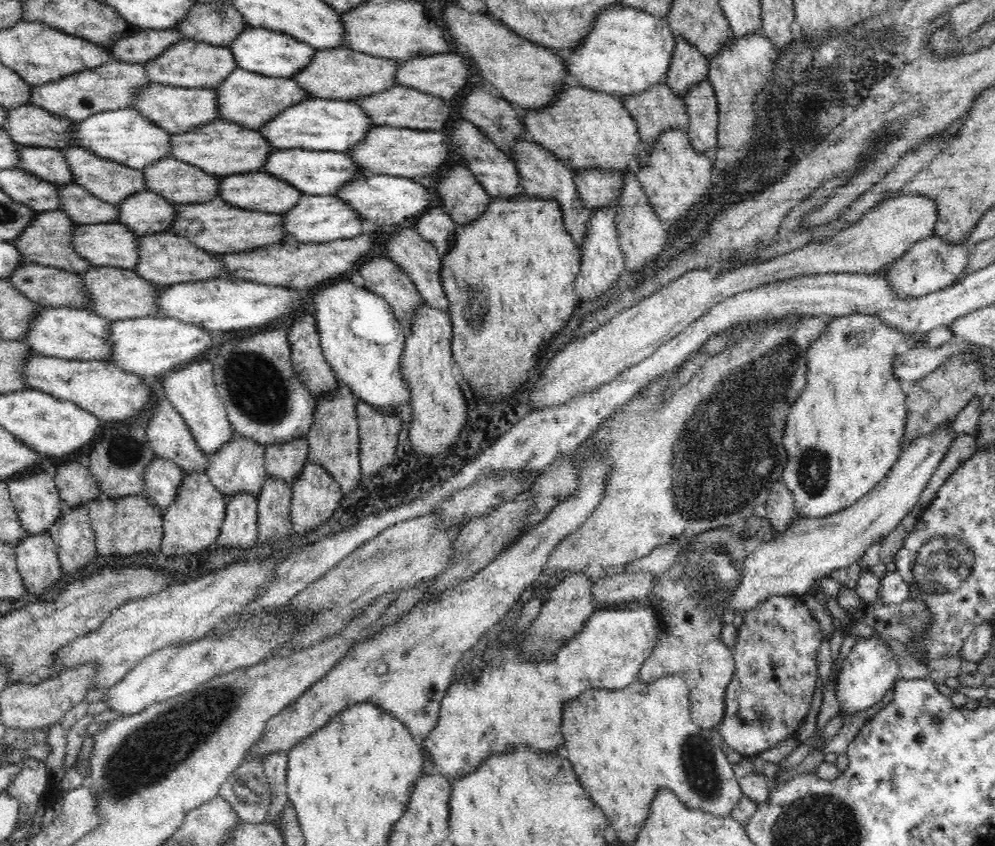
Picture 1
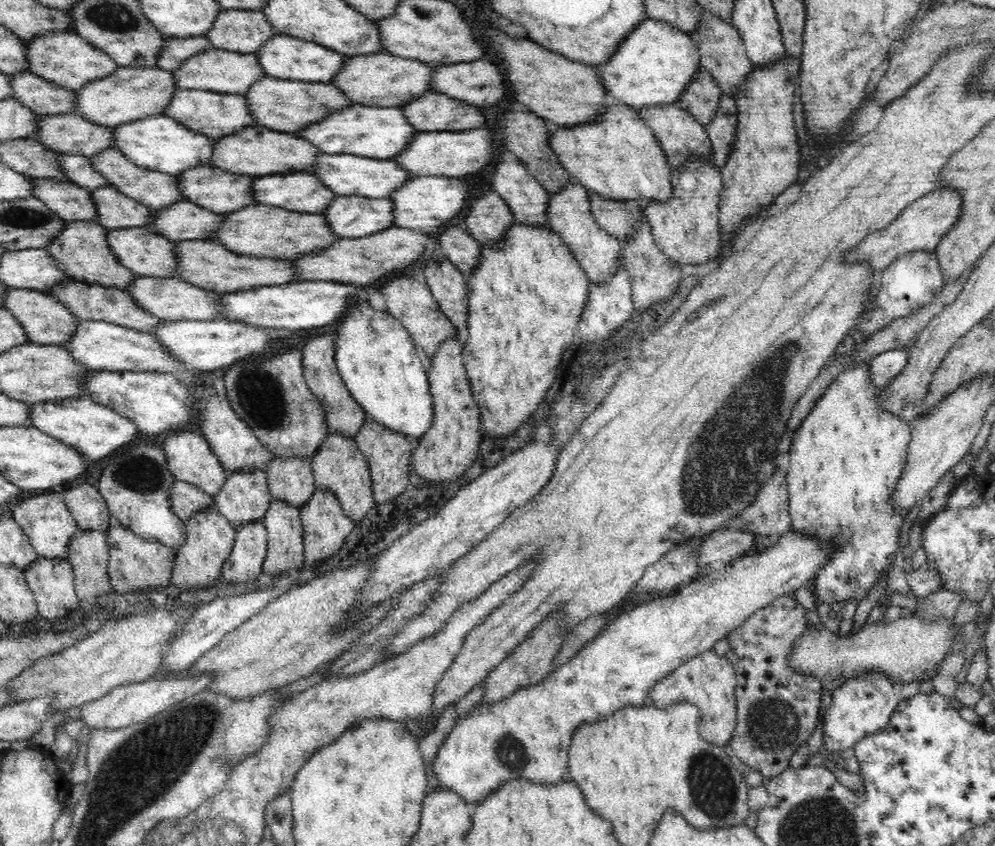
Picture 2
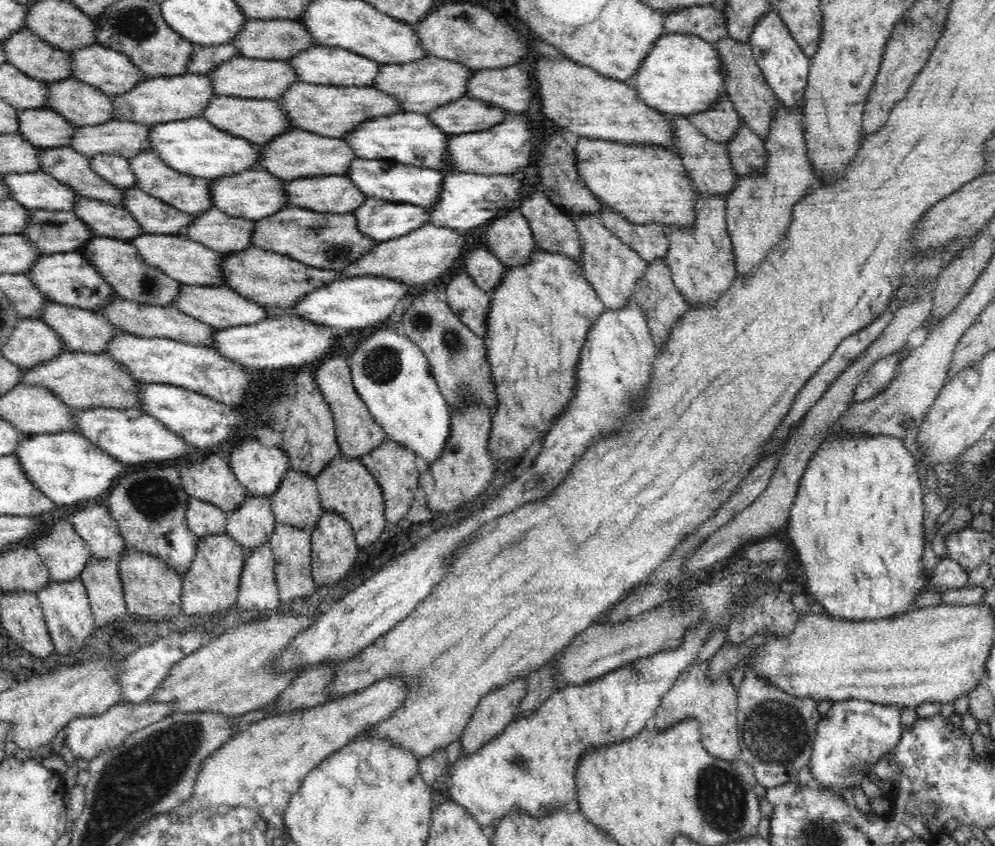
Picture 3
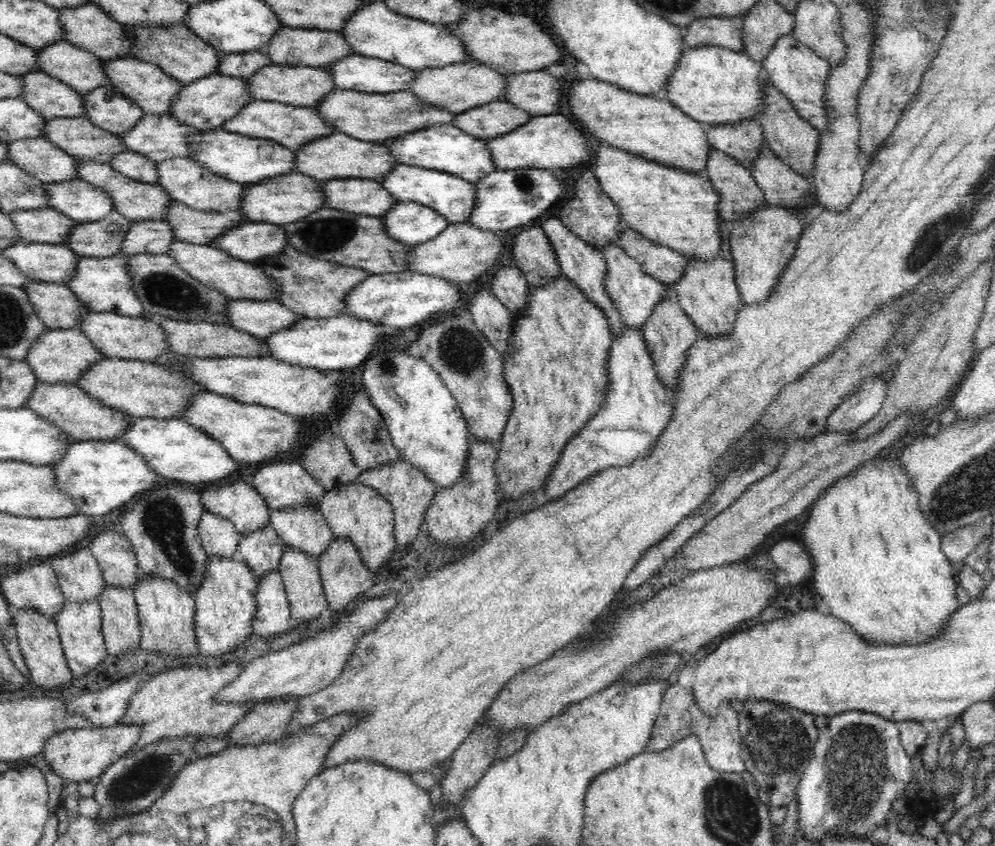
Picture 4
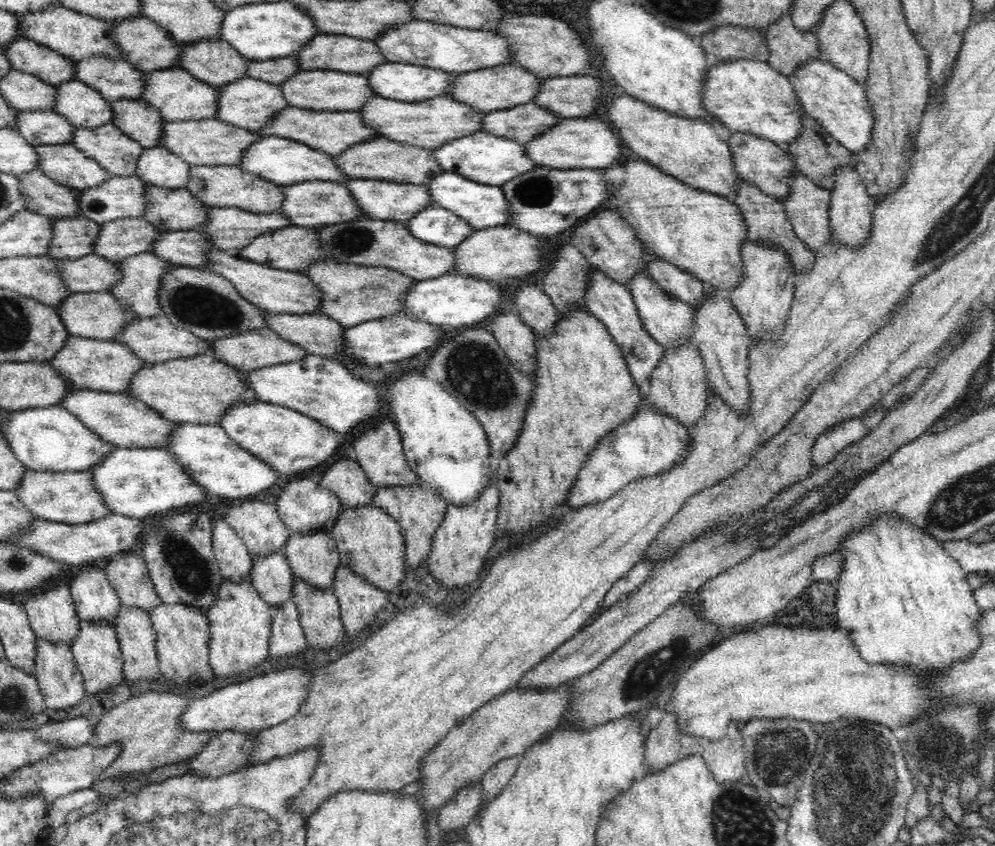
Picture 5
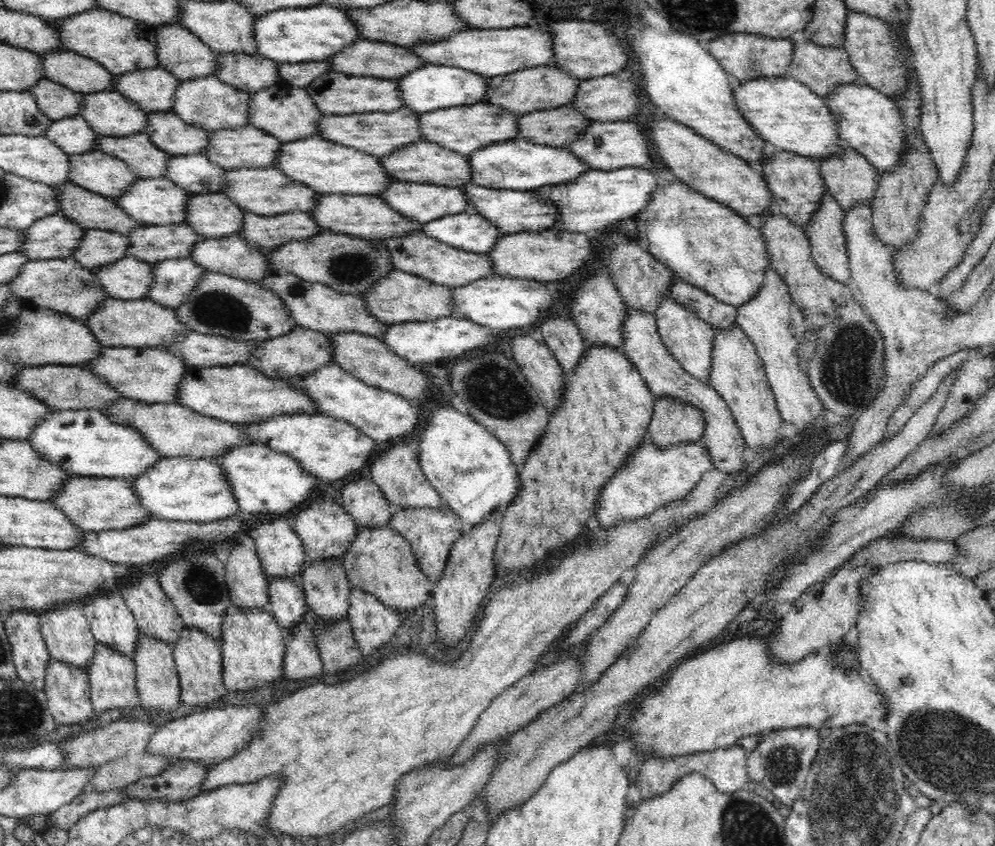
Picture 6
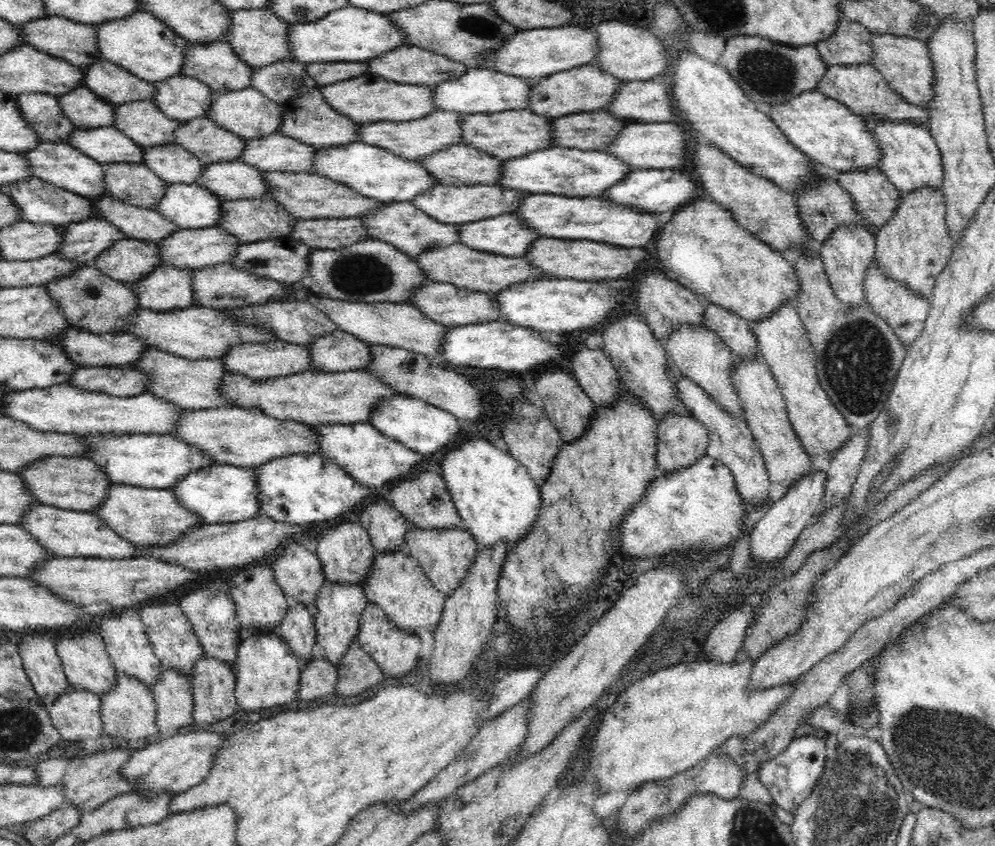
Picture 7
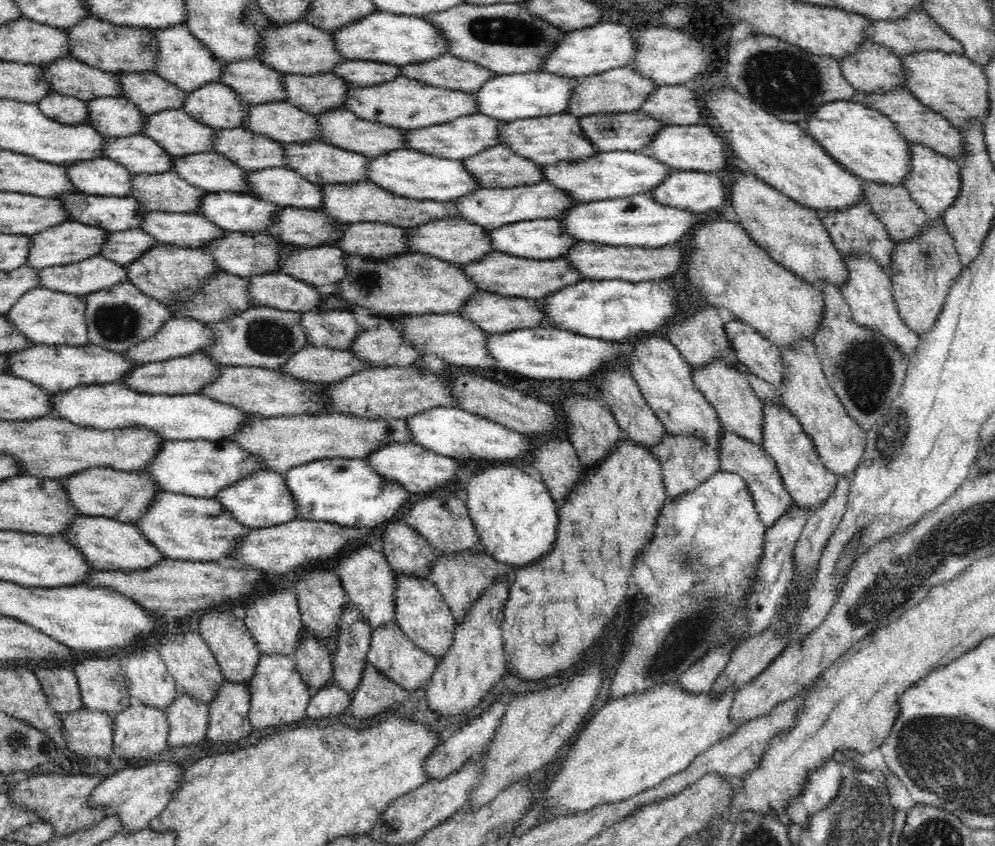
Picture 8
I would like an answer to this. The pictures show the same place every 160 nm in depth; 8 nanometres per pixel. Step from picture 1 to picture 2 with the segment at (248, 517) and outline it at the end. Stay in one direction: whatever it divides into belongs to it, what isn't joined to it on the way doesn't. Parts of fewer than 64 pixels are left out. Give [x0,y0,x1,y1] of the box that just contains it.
[222,521,267,582]

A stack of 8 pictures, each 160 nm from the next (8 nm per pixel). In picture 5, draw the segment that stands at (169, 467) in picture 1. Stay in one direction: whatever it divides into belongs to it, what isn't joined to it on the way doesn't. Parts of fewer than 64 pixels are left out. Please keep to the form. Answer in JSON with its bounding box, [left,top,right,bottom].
[211,519,253,583]

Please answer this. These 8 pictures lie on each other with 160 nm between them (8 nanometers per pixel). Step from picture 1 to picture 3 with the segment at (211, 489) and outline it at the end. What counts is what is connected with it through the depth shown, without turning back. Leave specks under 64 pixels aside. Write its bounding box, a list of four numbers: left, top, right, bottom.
[182,532,245,619]

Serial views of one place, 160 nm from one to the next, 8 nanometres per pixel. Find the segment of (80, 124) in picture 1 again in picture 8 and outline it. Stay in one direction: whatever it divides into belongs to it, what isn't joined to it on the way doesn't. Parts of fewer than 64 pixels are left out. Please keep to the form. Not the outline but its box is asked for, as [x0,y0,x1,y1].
[367,147,479,203]

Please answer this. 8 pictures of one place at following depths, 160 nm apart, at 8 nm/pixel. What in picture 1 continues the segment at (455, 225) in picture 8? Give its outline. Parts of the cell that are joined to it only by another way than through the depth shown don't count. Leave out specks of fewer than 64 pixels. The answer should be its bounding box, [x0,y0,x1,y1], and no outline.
[142,158,219,203]

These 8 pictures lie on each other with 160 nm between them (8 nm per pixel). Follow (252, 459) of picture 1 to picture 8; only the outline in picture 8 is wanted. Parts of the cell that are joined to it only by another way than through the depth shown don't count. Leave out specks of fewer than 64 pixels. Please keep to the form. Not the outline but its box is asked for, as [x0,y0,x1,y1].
[292,629,333,690]

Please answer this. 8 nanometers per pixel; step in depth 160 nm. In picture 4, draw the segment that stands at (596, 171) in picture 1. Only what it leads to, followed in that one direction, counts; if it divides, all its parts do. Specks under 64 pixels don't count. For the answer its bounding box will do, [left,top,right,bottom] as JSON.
[617,228,687,286]

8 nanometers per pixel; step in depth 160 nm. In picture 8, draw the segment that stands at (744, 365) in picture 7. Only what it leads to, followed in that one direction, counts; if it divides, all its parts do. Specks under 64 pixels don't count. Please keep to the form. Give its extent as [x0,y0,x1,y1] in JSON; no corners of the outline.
[762,401,837,512]

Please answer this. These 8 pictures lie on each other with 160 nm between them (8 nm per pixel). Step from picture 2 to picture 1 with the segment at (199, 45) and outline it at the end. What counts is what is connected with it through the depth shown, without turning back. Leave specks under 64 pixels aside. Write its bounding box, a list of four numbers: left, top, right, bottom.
[108,28,186,63]

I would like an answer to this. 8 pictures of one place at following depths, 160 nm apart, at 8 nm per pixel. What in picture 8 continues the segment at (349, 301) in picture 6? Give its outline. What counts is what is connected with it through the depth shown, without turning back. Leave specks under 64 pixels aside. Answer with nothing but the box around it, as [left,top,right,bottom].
[386,313,497,369]

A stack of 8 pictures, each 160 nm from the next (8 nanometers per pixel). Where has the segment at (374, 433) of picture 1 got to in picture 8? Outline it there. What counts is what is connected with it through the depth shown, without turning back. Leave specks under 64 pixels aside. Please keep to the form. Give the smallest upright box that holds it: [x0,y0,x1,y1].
[429,551,515,621]

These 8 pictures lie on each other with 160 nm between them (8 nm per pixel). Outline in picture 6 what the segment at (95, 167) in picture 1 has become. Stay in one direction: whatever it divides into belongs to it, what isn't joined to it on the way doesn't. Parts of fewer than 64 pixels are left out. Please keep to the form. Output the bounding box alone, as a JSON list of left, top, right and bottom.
[221,167,319,216]

